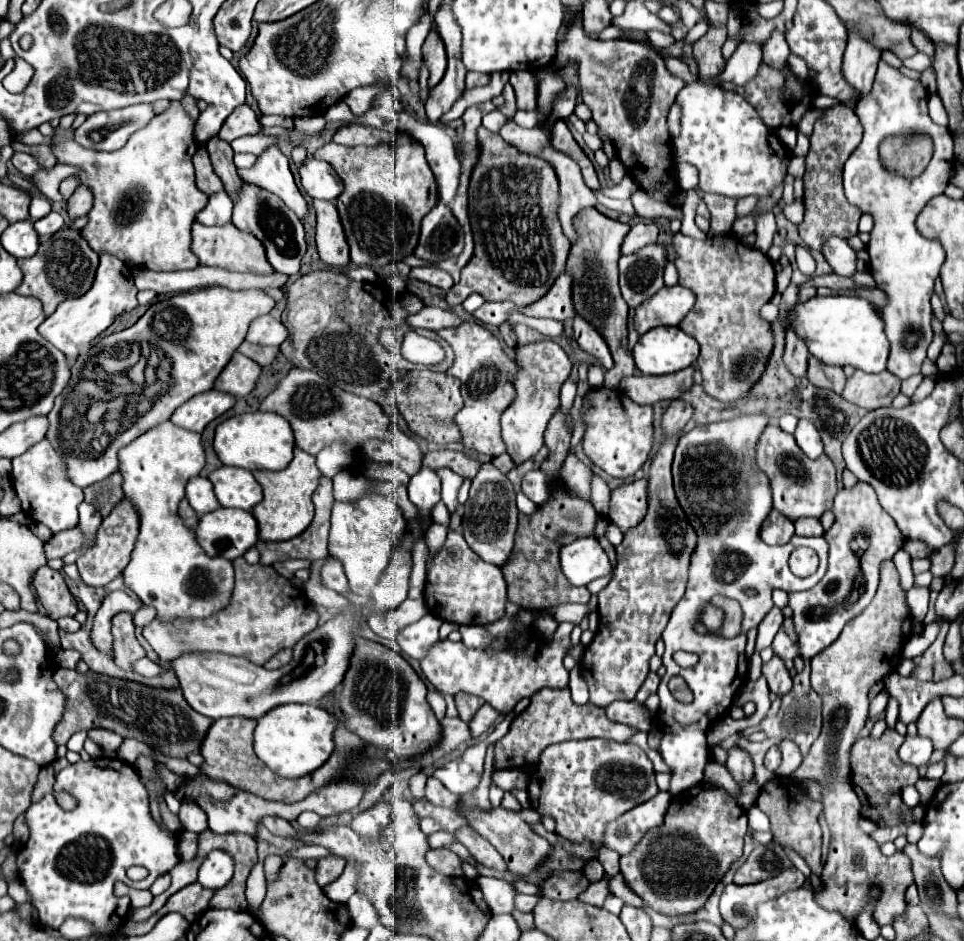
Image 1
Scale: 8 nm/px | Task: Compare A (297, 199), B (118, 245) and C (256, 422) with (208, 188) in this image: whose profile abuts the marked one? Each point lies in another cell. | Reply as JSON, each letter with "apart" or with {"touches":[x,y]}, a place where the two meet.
{"A":"apart","B":{"touches":[196,184]},"C":"apart"}

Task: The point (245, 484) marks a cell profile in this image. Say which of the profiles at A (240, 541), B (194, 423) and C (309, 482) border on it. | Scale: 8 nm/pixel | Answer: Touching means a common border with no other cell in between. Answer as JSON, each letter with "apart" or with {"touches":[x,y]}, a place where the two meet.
{"A":{"touches":[236,508]},"B":"apart","C":{"touches":[262,490]}}

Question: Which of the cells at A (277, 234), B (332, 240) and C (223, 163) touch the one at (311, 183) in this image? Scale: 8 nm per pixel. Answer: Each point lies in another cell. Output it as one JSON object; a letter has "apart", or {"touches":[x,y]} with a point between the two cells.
{"A":"apart","B":{"touches":[325,200]},"C":"apart"}

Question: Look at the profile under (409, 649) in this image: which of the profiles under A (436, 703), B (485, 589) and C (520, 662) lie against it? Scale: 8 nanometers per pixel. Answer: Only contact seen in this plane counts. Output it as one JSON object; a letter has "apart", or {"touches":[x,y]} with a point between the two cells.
{"A":"apart","B":{"touches":[435,615]},"C":{"touches":[430,650]}}

